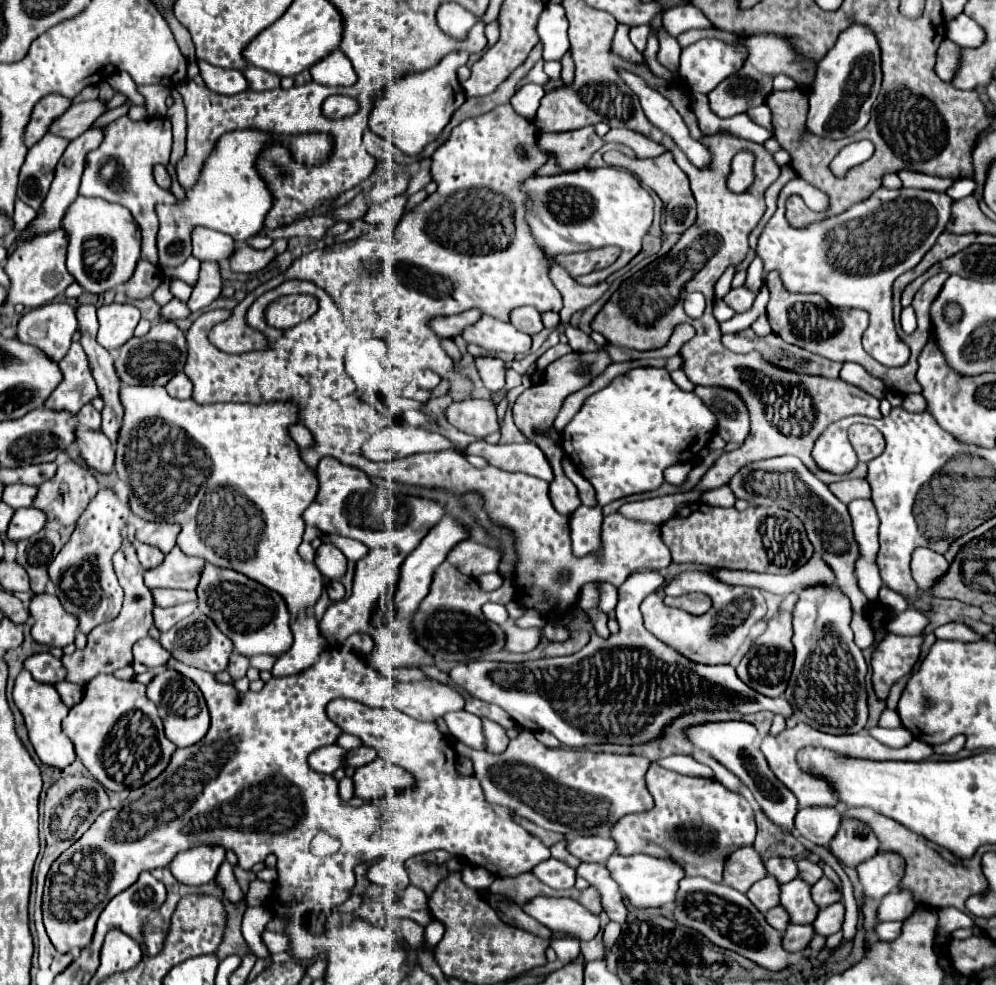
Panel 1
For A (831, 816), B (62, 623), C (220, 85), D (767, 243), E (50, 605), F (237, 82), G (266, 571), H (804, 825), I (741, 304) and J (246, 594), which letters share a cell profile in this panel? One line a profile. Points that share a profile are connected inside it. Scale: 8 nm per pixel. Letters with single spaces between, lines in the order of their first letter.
A H
B E
C F
D
G
I
J

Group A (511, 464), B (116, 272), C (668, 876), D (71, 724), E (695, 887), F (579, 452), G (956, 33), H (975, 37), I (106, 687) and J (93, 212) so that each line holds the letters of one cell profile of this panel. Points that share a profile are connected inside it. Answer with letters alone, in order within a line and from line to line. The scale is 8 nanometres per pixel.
A
B J
C
D I
E
F
G H

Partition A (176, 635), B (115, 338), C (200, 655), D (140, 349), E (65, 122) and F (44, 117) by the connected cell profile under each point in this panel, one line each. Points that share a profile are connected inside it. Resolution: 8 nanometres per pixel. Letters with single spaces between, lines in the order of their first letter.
A C
B
D
E
F

